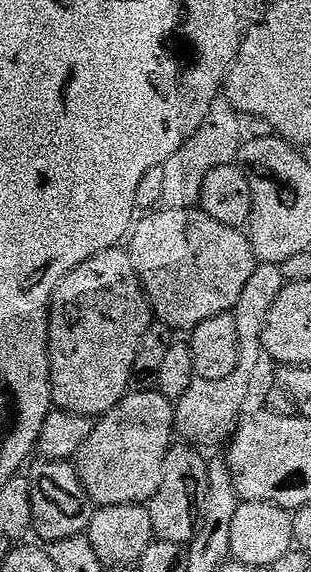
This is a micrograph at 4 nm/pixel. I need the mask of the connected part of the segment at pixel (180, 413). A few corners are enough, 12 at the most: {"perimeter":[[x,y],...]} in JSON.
{"perimeter":[[258,263],[231,311],[235,372],[194,377],[176,399],[174,433],[201,450],[223,444],[249,396],[266,316],[285,285]]}

